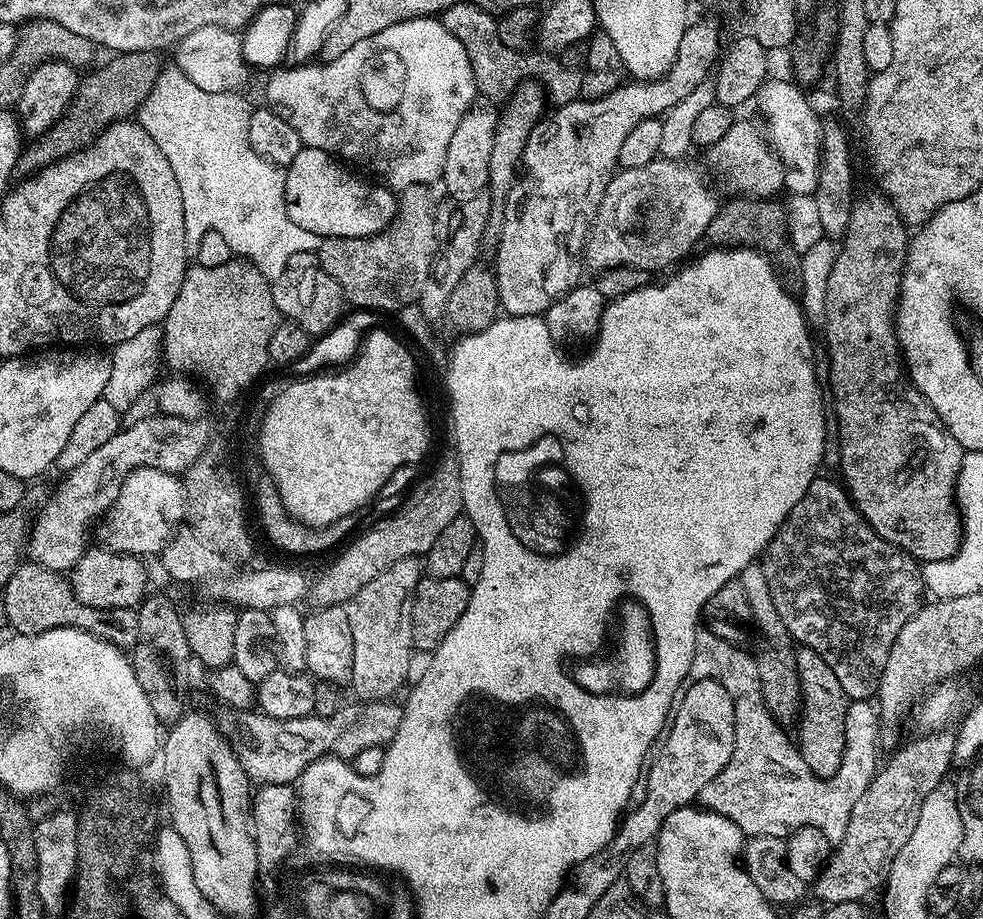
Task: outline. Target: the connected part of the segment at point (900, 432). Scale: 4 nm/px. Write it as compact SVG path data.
M883 194L868 196L865 200L857 199L852 205L850 214L850 226L848 234L839 245L837 260L830 273L830 280L826 285L826 309L829 310L828 327L832 338L833 349L833 380L835 381L837 399L839 400L841 432L843 432L844 445L840 447L839 471L844 472L843 483L846 491L852 497L852 503L860 511L861 516L868 521L872 529L891 544L896 544L904 551L916 557L917 561L945 560L955 556L956 549L962 539L962 521L956 502L956 479L960 473L960 467L964 461L965 449L954 438L954 434L948 432L948 427L938 418L934 406L922 395L908 377L900 351L900 343L896 337L896 302L900 298L900 284L904 281L904 264L908 261L909 229L900 217L900 211L895 208L892 201Z

